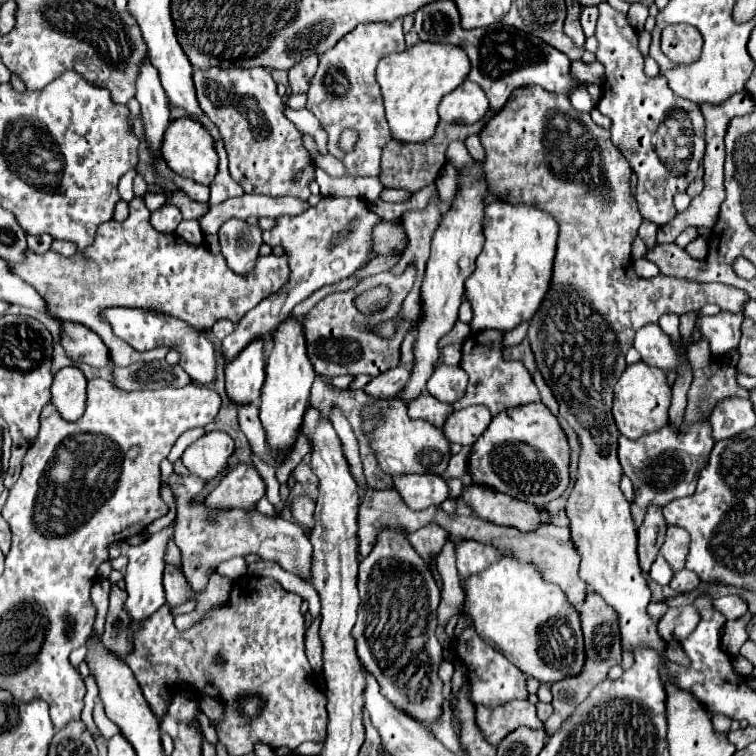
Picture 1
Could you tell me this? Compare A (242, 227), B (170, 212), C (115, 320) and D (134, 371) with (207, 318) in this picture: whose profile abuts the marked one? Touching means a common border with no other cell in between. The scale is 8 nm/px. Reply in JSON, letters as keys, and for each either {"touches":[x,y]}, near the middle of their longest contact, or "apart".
{"A":{"touches":[233,270]},"B":{"touches":[155,229]},"C":{"touches":[122,338]},"D":{"touches":[138,361]}}

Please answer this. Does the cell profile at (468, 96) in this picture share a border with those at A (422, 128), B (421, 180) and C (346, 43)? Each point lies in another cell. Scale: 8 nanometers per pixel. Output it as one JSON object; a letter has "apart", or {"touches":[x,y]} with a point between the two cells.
{"A":{"touches":[445,95]},"B":{"touches":[464,122]},"C":"apart"}

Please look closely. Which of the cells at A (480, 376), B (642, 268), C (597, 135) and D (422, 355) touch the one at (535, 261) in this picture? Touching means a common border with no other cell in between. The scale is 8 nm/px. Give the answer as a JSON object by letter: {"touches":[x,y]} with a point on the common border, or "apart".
{"A":{"touches":[490,329]},"B":"apart","C":{"touches":[556,242]},"D":{"touches":[480,252]}}

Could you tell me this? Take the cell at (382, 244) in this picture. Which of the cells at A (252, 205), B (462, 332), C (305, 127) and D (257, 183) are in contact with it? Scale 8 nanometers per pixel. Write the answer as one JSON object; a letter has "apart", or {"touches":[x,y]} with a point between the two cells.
{"A":"apart","B":"apart","C":"apart","D":"apart"}

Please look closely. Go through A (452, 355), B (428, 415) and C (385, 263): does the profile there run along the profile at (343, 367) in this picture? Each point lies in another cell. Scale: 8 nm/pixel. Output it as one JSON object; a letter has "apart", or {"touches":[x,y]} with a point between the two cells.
{"A":"apart","B":"apart","C":{"touches":[375,273]}}

